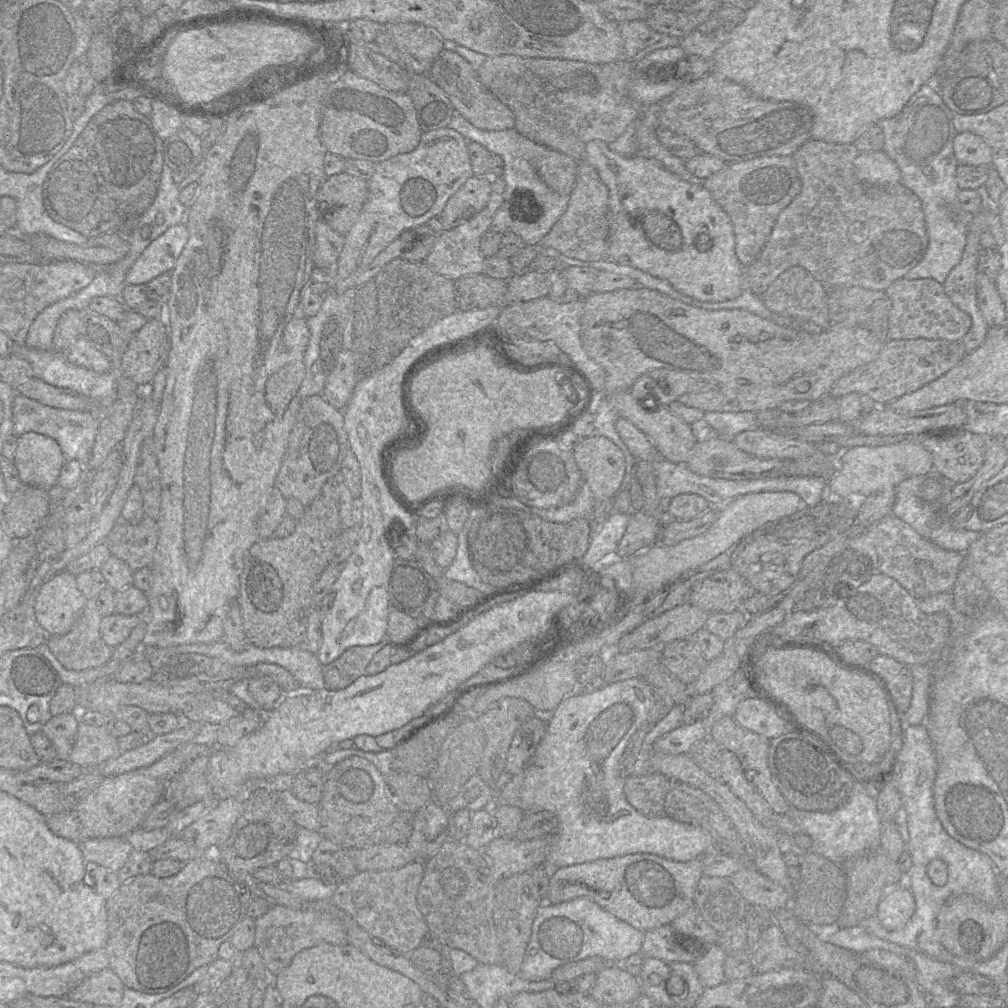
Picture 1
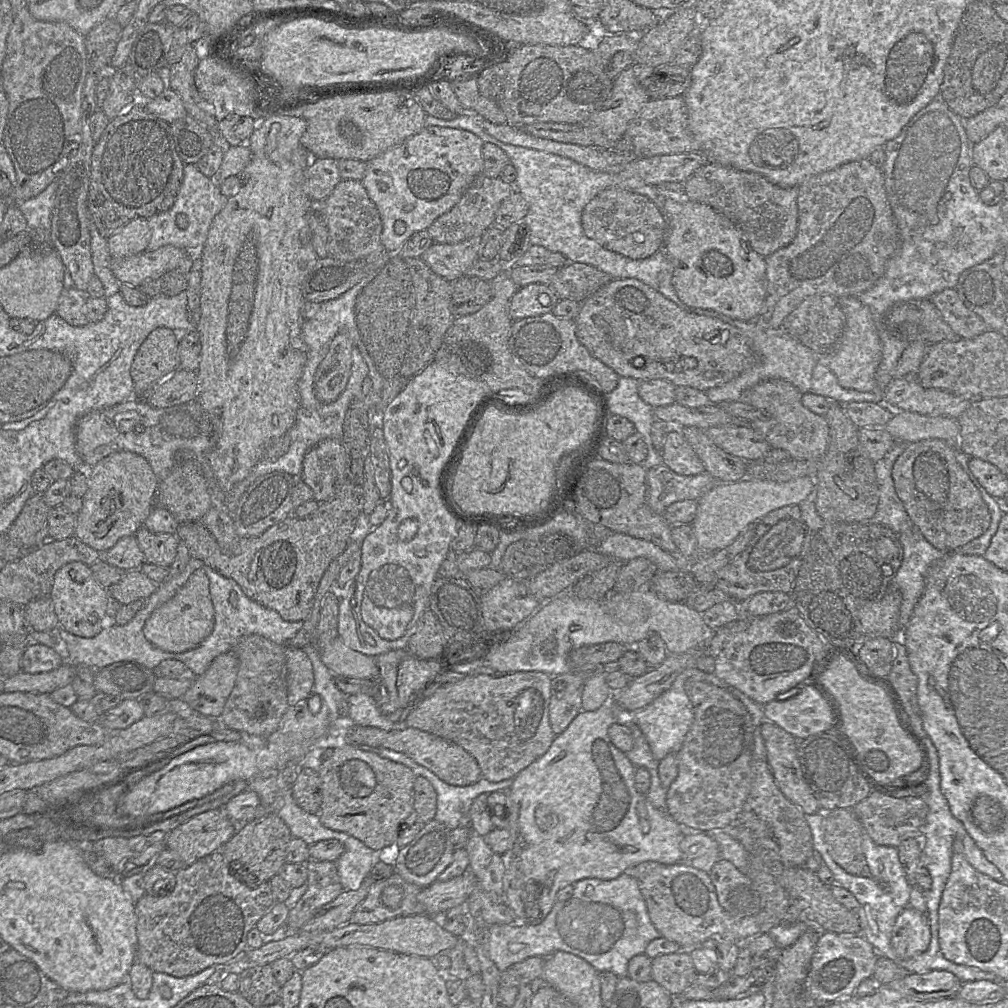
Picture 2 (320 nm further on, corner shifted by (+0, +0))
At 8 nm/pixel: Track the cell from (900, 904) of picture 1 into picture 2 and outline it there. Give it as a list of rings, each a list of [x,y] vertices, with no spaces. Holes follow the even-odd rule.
[[[910,906],[897,916],[891,934],[891,946],[899,959],[913,958],[925,952],[931,933],[925,914]]]

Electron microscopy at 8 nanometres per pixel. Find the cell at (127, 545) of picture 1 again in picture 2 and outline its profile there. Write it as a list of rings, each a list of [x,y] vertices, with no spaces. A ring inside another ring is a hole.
[[[142,526],[135,534],[146,562],[170,567],[177,555],[179,539],[175,534],[152,533]]]

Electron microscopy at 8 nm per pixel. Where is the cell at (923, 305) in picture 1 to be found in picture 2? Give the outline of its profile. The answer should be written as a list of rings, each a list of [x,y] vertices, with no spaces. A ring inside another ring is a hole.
[[[954,288],[934,294],[930,301],[937,307],[943,319],[960,338],[973,339],[992,330],[980,316],[963,304]]]

